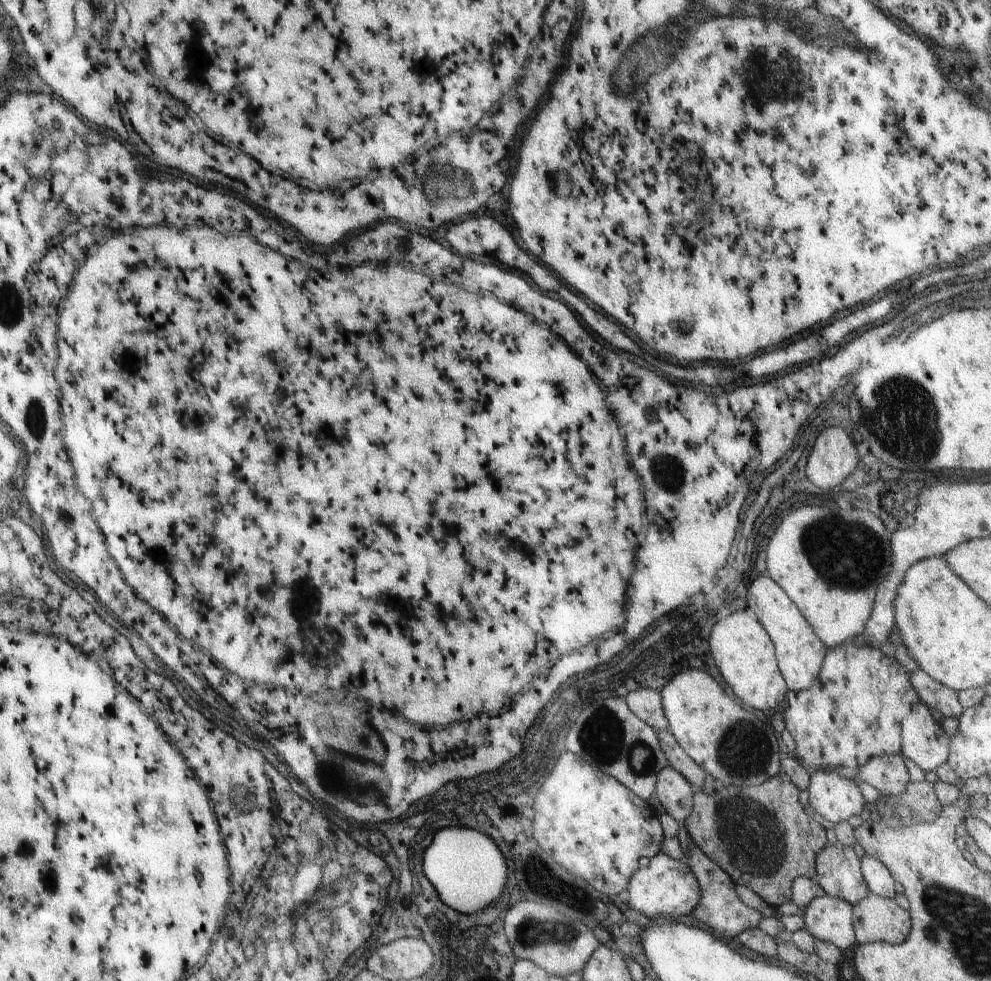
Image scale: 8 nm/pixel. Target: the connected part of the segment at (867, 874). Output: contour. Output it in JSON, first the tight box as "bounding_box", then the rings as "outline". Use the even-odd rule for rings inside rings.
{"bounding_box":[859,855,895,899],"outline":[[[863,855],[859,860],[859,870],[865,882],[865,888],[871,895],[878,895],[892,899],[895,896],[895,880],[887,872],[885,866],[881,866],[879,860]]]}

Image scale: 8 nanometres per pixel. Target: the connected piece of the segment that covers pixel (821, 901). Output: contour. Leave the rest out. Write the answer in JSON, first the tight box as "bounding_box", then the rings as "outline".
{"bounding_box":[803,894,855,955],"outline":[[[827,894],[811,898],[811,902],[803,909],[804,928],[809,935],[830,942],[847,955],[855,946],[851,906],[849,902]]]}

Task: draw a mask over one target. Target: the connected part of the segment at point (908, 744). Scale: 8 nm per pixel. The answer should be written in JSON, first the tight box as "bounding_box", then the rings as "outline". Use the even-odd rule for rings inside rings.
{"bounding_box":[899,704,950,771],"outline":[[[915,704],[913,710],[899,722],[902,758],[913,762],[919,769],[931,771],[946,763],[950,737],[943,732],[941,723],[933,718],[927,706]]]}

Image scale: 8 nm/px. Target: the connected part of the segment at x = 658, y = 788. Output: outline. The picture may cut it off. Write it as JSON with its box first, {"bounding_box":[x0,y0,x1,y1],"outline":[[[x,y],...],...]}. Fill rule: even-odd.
{"bounding_box":[654,765,695,824],"outline":[[[665,765],[665,768],[657,773],[654,791],[664,812],[679,824],[683,824],[691,812],[695,791],[692,786],[671,766]]]}

